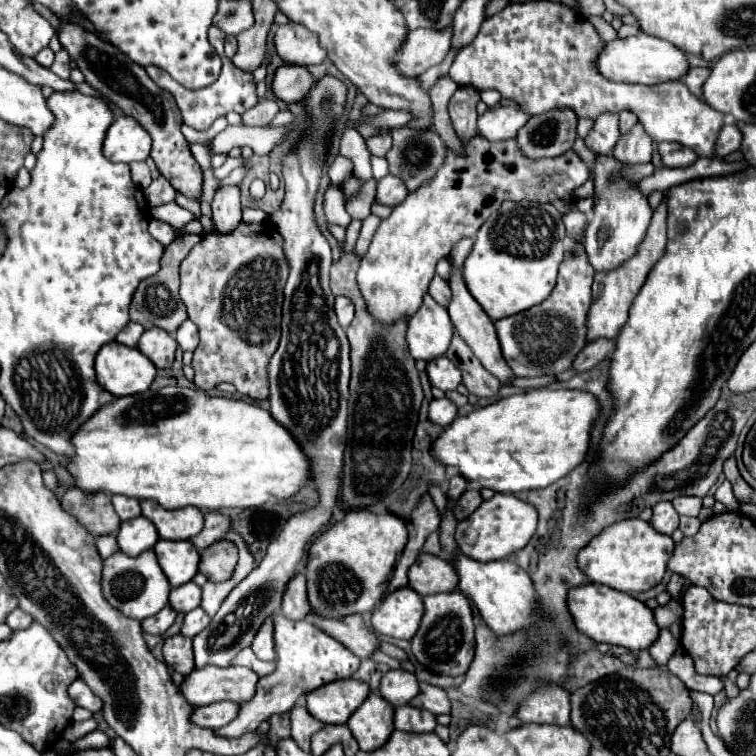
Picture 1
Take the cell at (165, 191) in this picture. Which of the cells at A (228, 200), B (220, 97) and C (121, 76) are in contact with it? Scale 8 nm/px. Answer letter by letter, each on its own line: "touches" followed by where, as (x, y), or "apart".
A: apart
B: apart
C: touches (169, 182)

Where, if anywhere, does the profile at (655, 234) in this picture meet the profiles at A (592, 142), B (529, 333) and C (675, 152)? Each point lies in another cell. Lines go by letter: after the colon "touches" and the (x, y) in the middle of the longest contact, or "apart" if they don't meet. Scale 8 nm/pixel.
A: apart
B: touches (588, 308)
C: apart

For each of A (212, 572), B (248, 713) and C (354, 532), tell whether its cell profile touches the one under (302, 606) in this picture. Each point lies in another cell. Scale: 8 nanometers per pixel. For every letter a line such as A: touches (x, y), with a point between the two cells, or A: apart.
A: apart
B: touches (291, 619)
C: touches (306, 592)

